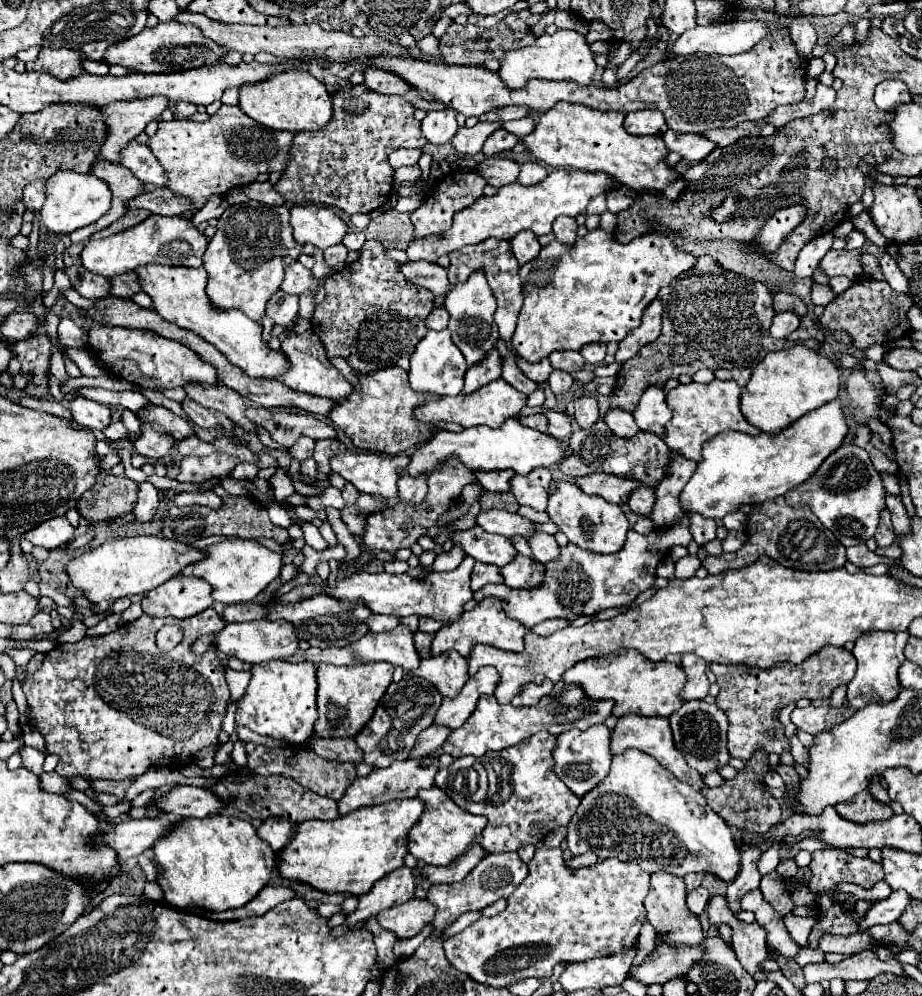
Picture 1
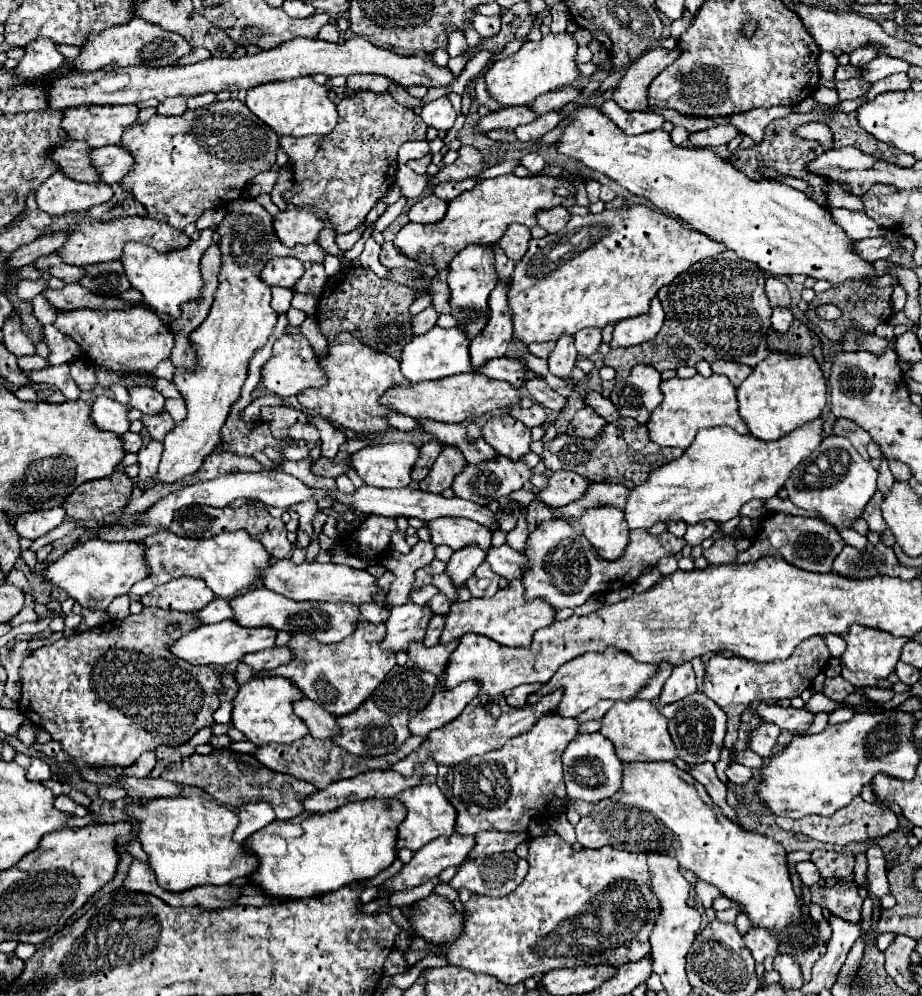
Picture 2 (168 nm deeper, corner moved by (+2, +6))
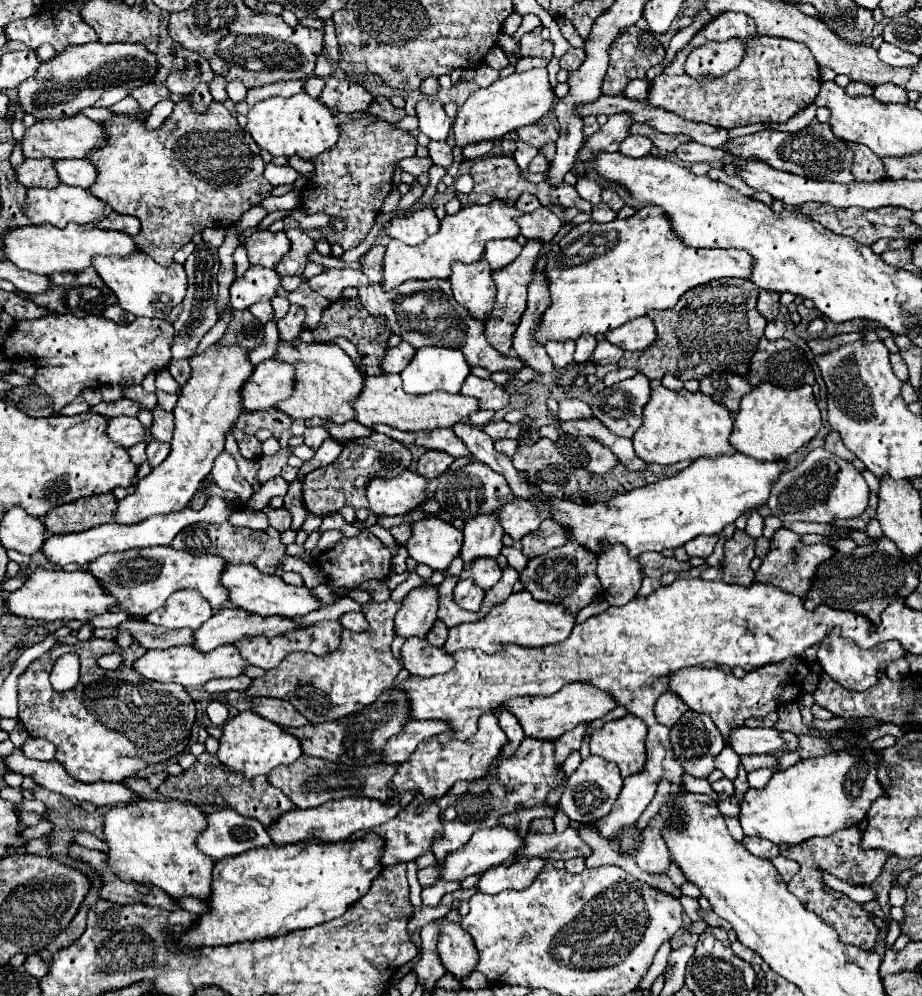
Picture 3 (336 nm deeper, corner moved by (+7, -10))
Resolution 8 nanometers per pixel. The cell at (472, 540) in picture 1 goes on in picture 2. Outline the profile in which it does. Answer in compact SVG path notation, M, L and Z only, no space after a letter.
M438 518L428 522L428 528L436 546L446 544L452 550L460 550L468 544L480 544L484 550L492 546L492 532L466 518Z

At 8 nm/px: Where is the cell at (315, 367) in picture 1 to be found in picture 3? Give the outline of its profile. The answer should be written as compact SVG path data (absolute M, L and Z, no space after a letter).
M263 360L253 368L251 378L241 388L241 406L249 412L273 408L293 392L295 368L277 360Z

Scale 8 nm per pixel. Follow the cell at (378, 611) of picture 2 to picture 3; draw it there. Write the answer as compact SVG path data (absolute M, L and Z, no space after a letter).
M347 612L347 614L343 614L339 618L339 622L341 622L343 628L347 628L351 632L363 632L363 630L367 630L367 620L365 620L365 616L361 612Z

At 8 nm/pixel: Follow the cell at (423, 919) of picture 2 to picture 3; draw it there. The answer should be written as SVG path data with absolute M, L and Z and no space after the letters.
M441 920L441 936L439 936L439 958L443 966L457 978L467 978L479 960L477 948L471 940L471 936L459 926L449 920Z

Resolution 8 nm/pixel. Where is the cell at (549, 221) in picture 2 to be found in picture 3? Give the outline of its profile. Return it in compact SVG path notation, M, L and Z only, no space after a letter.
M543 206L531 214L519 216L517 224L527 240L543 240L543 242L551 242L559 232L559 228L563 226L561 218Z

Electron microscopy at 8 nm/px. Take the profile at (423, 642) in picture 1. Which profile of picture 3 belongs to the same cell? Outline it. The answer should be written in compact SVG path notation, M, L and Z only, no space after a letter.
M437 620L435 624L433 624L433 628L427 632L427 640L433 644L433 646L437 646L437 648L443 648L443 644L445 644L445 640L447 640L447 626L441 622L441 620Z

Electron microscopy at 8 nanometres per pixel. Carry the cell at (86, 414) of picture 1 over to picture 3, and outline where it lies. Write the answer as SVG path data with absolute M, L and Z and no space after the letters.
M133 416L109 418L107 434L111 440L119 442L123 448L131 448L139 442L145 442L145 426Z

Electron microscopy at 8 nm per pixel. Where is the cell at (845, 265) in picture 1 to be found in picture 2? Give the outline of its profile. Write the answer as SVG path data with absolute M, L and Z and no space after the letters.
M864 238L854 244L854 252L868 262L888 258L892 254L892 244L886 238Z

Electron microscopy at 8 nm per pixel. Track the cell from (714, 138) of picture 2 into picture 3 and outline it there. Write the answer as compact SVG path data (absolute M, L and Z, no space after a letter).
M813 124L799 132L773 132L773 130L761 130L749 136L735 138L733 142L725 142L723 148L733 152L741 158L759 158L767 162L769 166L799 174L813 180L827 180L827 182L851 182L853 180L853 152L849 150L847 142L835 138L829 124Z

